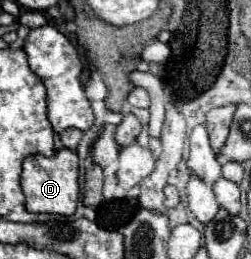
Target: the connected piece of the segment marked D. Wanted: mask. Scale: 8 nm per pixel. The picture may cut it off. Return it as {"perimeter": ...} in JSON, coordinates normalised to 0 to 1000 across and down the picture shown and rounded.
{"perimeter":[[[231,575],[207,606],[127,598],[88,622],[80,722],[104,761],[104,807],[127,822],[287,830],[311,784],[311,606],[287,575]]]}

